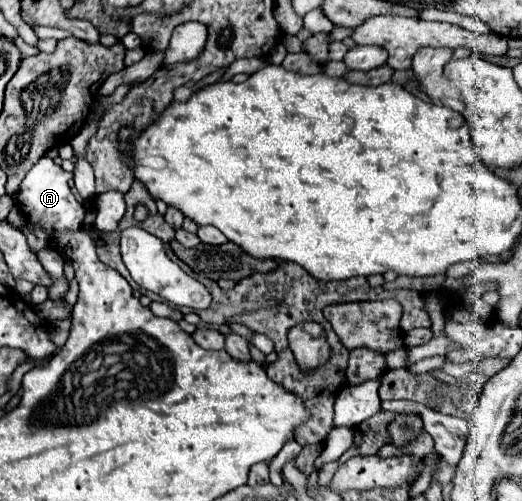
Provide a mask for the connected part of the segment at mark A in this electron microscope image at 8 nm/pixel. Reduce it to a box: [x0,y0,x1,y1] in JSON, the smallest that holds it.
[16,156,84,238]

